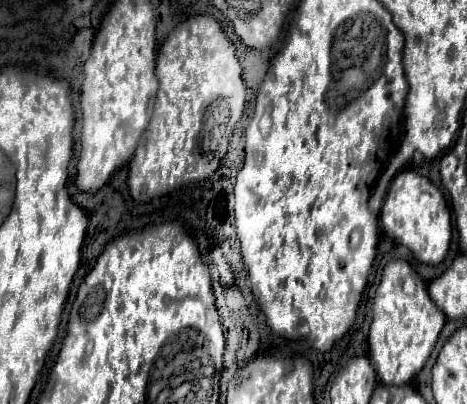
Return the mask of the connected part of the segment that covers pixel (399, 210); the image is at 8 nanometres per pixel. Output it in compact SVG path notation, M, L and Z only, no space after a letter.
M413 169L399 171L387 189L379 221L383 231L395 243L409 247L421 263L437 265L445 259L451 241L451 215L443 193L427 177Z

